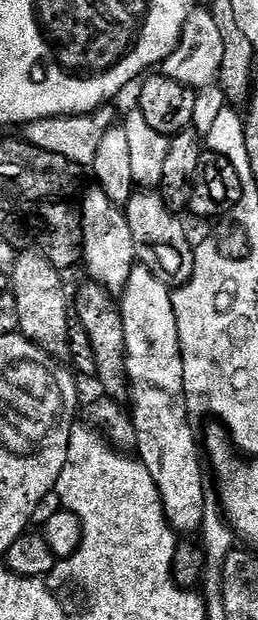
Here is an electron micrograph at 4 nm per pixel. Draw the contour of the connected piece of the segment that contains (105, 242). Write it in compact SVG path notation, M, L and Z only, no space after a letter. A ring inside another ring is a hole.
M98 187L84 190L85 198L79 201L79 212L83 223L83 269L96 285L101 285L107 292L120 295L127 287L127 279L138 264L135 241L131 235L131 227L125 217L125 210L116 205Z

